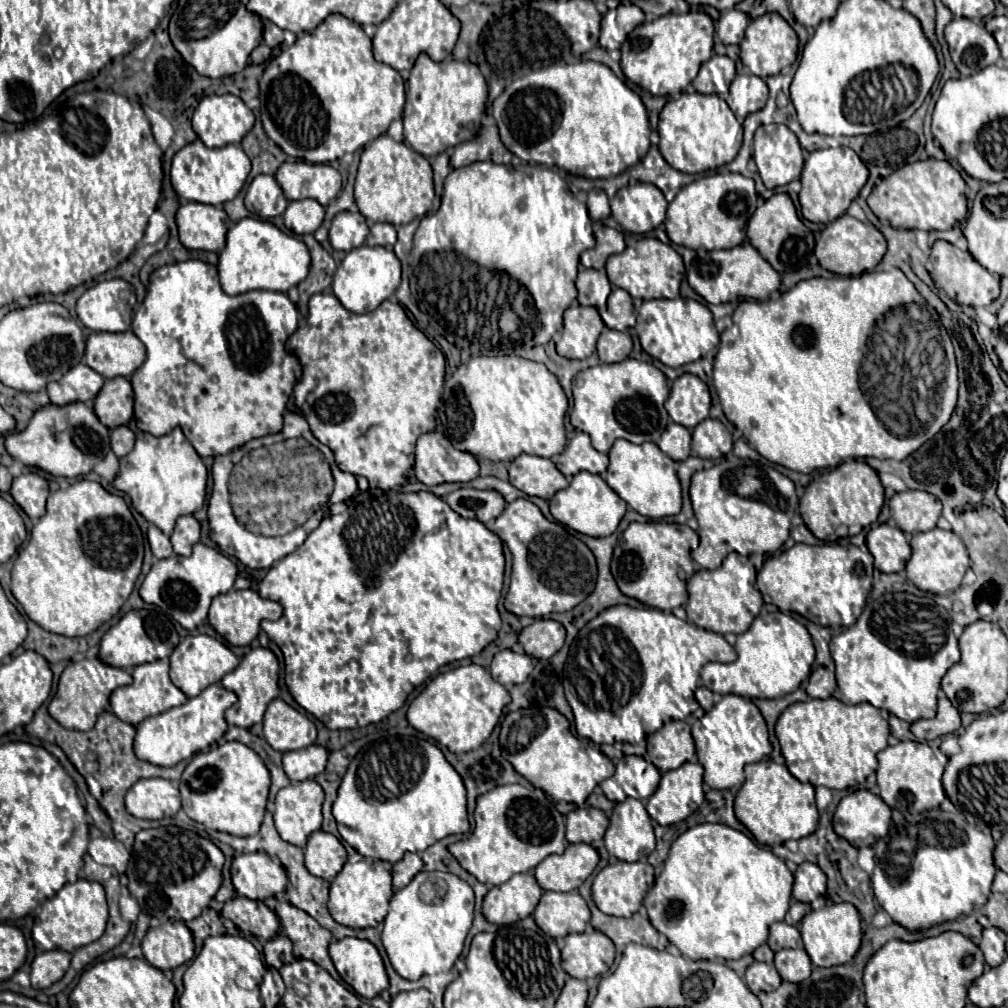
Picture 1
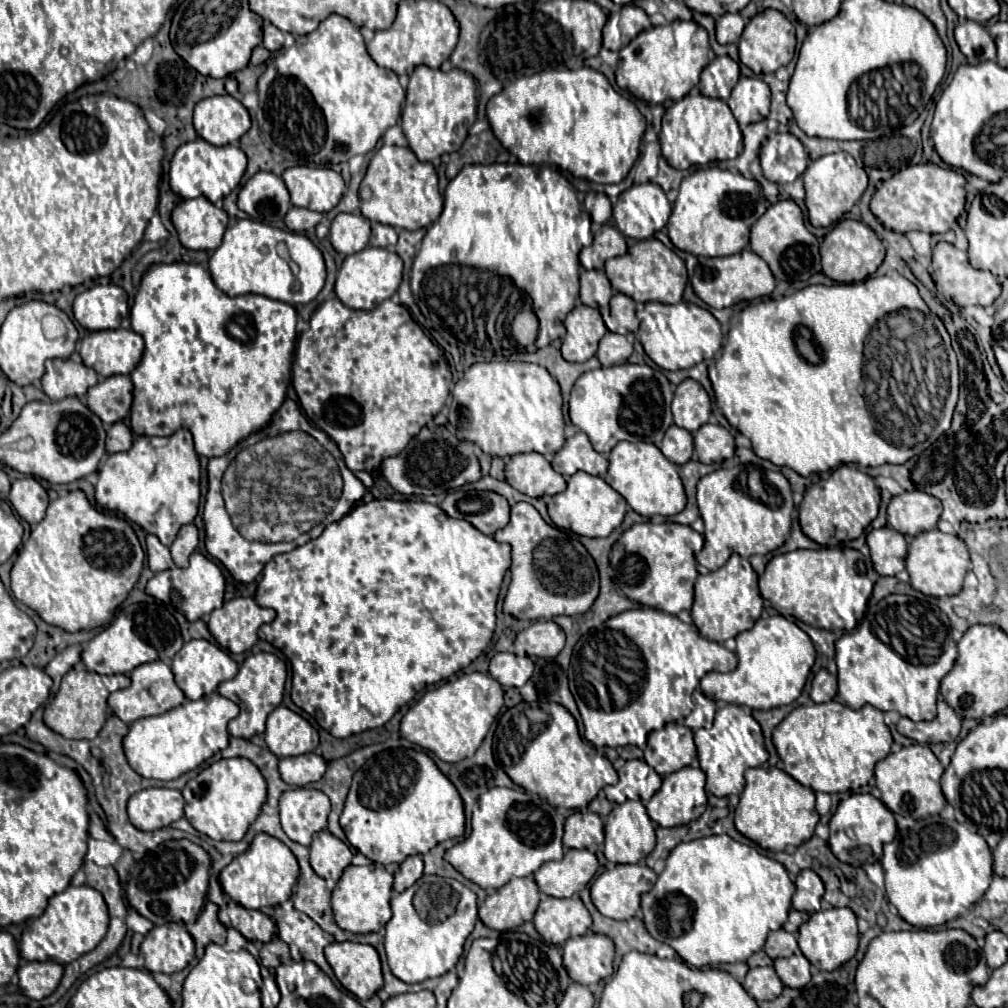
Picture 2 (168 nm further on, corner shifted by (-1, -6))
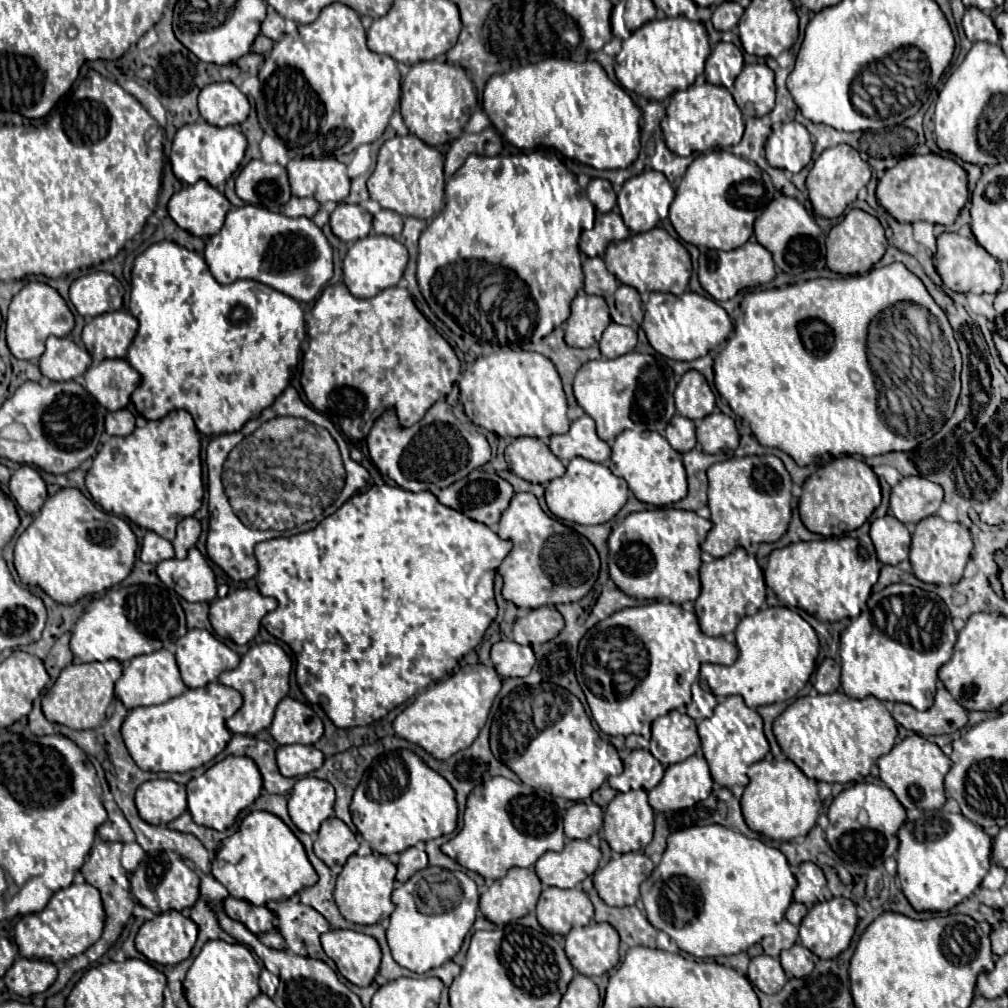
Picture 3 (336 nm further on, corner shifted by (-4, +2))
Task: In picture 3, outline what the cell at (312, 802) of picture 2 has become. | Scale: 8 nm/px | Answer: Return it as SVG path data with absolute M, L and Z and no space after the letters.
M314 776L300 778L290 792L288 814L302 832L318 832L320 824L334 814L332 784Z

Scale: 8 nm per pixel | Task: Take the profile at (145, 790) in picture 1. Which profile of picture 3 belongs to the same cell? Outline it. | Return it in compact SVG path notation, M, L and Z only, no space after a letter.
M148 780L136 790L136 808L148 824L168 824L186 810L186 788L172 780Z

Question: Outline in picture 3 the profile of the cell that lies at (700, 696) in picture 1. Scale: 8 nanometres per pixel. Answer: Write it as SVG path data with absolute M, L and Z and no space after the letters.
M694 683L691 686L691 696L692 702L684 707L688 716L694 720L711 717L717 705L714 694L703 690L699 683Z

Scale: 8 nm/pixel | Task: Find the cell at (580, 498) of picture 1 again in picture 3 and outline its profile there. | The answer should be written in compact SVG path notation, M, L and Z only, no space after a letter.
M584 458L570 460L566 474L554 478L546 486L546 504L550 512L556 518L584 526L596 526L612 520L626 504L626 498L628 498L628 484L622 478L614 476L610 468L606 468L604 464L596 464Z

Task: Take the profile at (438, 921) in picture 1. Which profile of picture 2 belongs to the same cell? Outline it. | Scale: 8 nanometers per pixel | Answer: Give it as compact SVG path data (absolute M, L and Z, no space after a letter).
M447 878L447 884L457 892L455 896L457 896L459 904L455 908L455 914L451 914L447 920L443 920L439 924L427 924L425 920L419 918L419 914L413 906L413 896L419 888L417 884L391 898L393 916L391 916L389 924L385 926L387 962L389 962L391 972L407 984L423 982L427 978L437 978L437 976L453 970L463 952L465 940L477 922L477 896L457 880Z

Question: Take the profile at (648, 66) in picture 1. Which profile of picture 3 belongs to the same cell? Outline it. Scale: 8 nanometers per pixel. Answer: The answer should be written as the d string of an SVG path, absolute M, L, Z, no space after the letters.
M676 16L676 18L664 18L664 20L650 20L644 26L640 26L636 32L632 32L632 36L628 40L622 40L622 50L618 52L618 82L630 90L636 92L648 100L664 100L666 96L670 96L676 90L684 90L690 84L694 84L696 76L700 76L704 72L704 62L710 56L710 42L708 42L708 34L706 28L698 22L688 20L686 16Z

